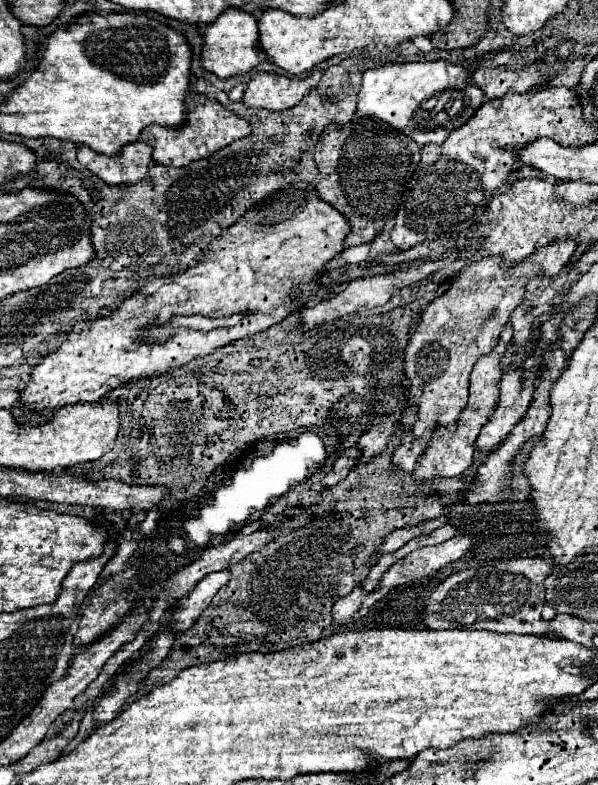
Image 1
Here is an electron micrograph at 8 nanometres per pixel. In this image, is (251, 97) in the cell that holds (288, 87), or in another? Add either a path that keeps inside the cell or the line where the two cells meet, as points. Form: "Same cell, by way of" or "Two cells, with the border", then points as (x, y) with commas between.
Same cell, by way of (267, 85)

